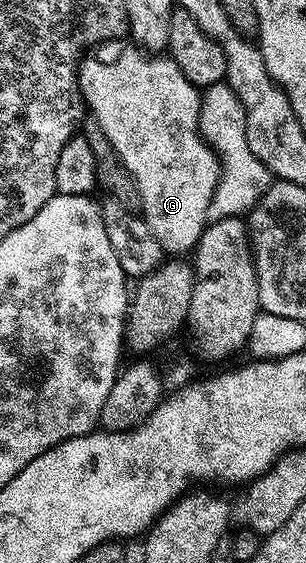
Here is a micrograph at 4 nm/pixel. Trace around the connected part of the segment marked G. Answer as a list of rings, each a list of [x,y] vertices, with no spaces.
[[[139,50],[124,51],[117,59],[103,63],[88,59],[79,64],[80,94],[90,108],[91,118],[106,133],[116,156],[136,179],[140,211],[147,234],[158,241],[169,256],[184,257],[195,248],[210,220],[208,210],[220,176],[220,163],[211,147],[200,137],[201,92],[178,69],[170,57],[149,57]]]

